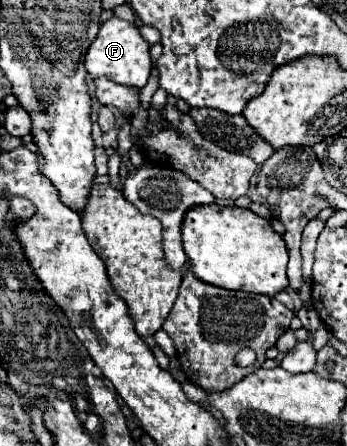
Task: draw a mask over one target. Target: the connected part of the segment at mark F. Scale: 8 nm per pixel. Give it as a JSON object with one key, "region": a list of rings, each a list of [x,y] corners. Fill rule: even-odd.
{"region":[[[112,17],[100,27],[98,37],[92,41],[86,53],[86,71],[96,81],[98,77],[106,77],[118,85],[126,87],[144,87],[148,83],[150,71],[152,71],[152,59],[150,59],[150,45],[142,39],[138,27],[134,23],[122,21],[118,17]]]}

